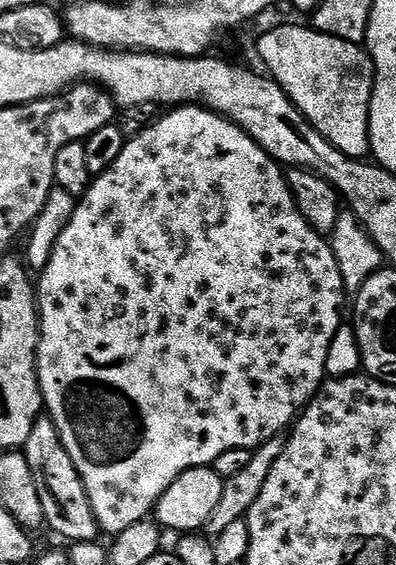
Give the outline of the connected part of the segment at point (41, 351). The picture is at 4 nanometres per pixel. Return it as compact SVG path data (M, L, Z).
M180 106L175 110L168 110L157 124L144 128L136 137L129 139L124 145L122 154L118 154L118 162L110 166L102 175L95 177L89 183L88 189L76 202L76 209L58 242L52 251L50 262L43 272L39 273L36 289L36 306L40 317L40 343L36 349L36 372L40 376L40 395L44 397L44 408L47 415L52 417L54 426L86 486L86 494L90 498L90 506L94 510L94 518L98 522L101 533L115 538L122 534L122 530L130 530L134 522L142 522L149 519L155 513L156 503L166 494L166 490L186 470L191 468L209 467L217 458L218 454L226 454L226 450L238 450L239 448L257 449L264 441L281 435L297 419L298 413L311 401L320 385L326 379L326 350L330 350L330 342L334 342L334 334L342 327L340 320L340 303L346 299L344 283L342 282L342 270L338 270L338 262L332 253L331 243L325 237L319 236L316 229L311 228L306 218L298 210L296 199L288 189L288 178L285 169L277 164L271 156L266 154L232 120L212 112L209 108L199 106Z

